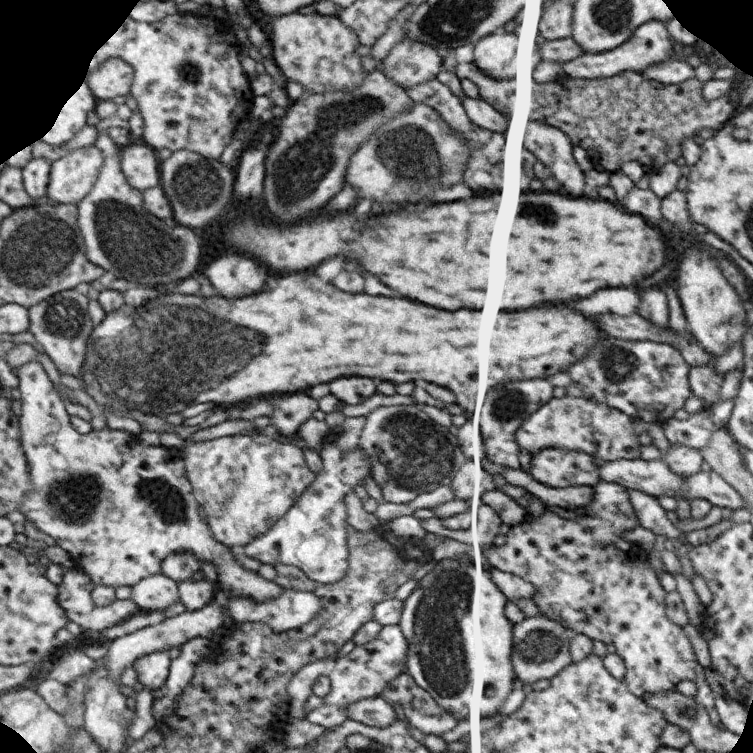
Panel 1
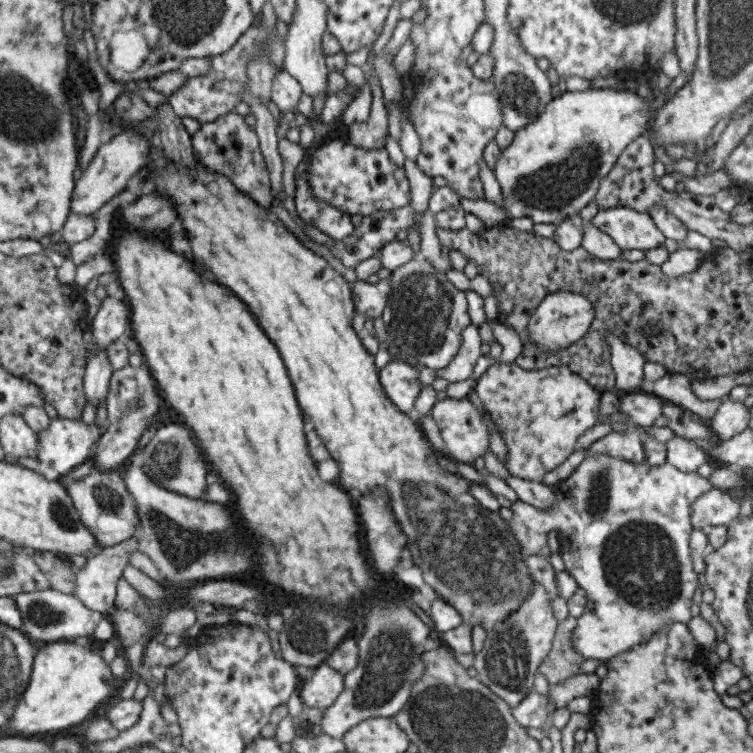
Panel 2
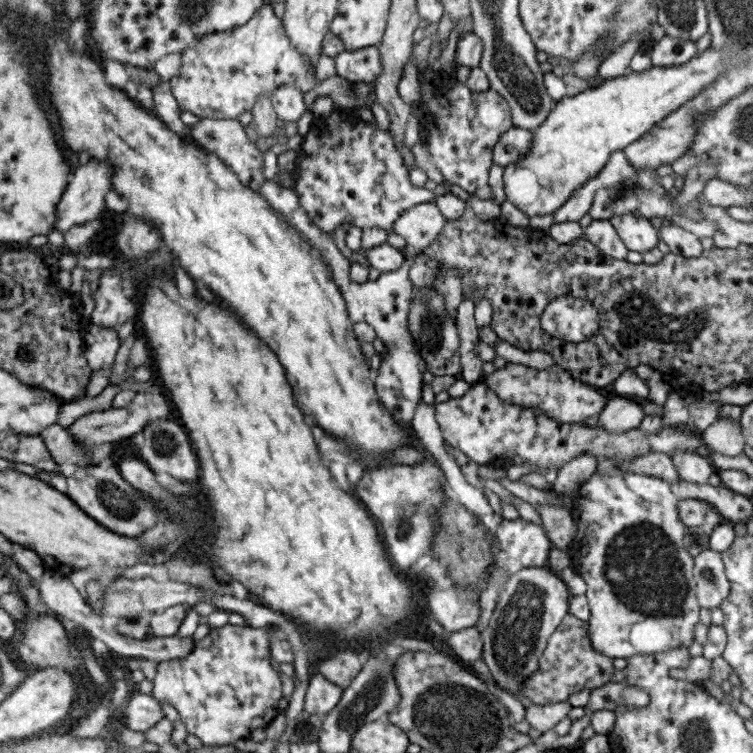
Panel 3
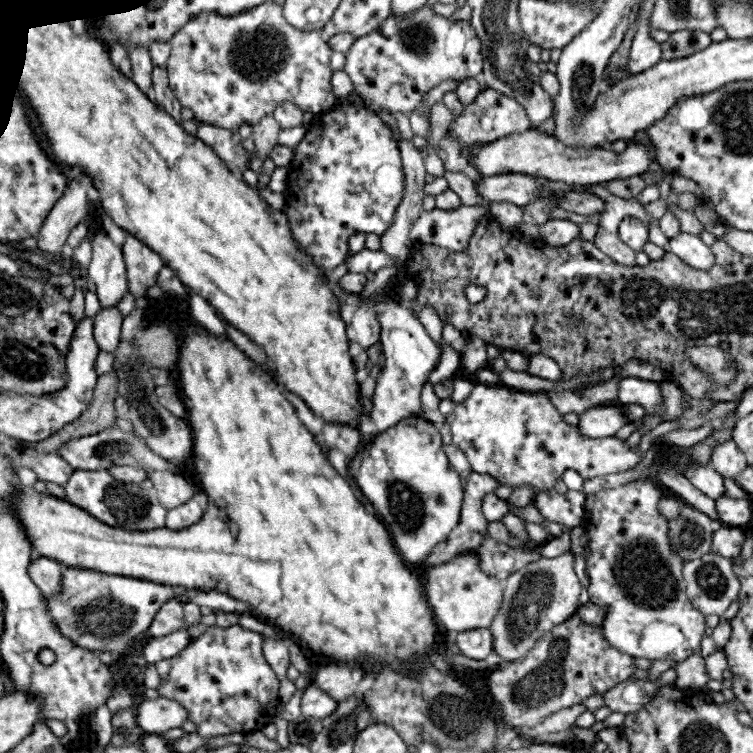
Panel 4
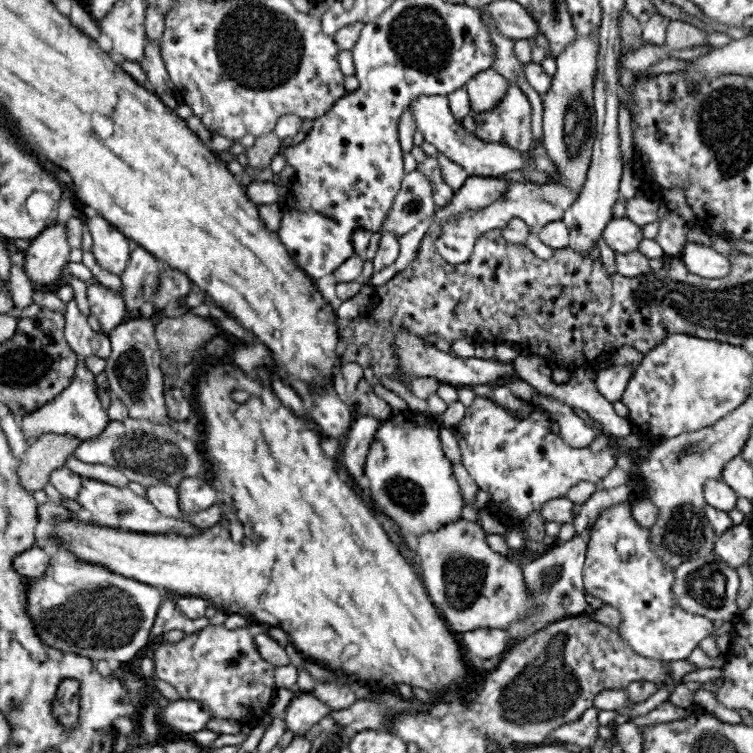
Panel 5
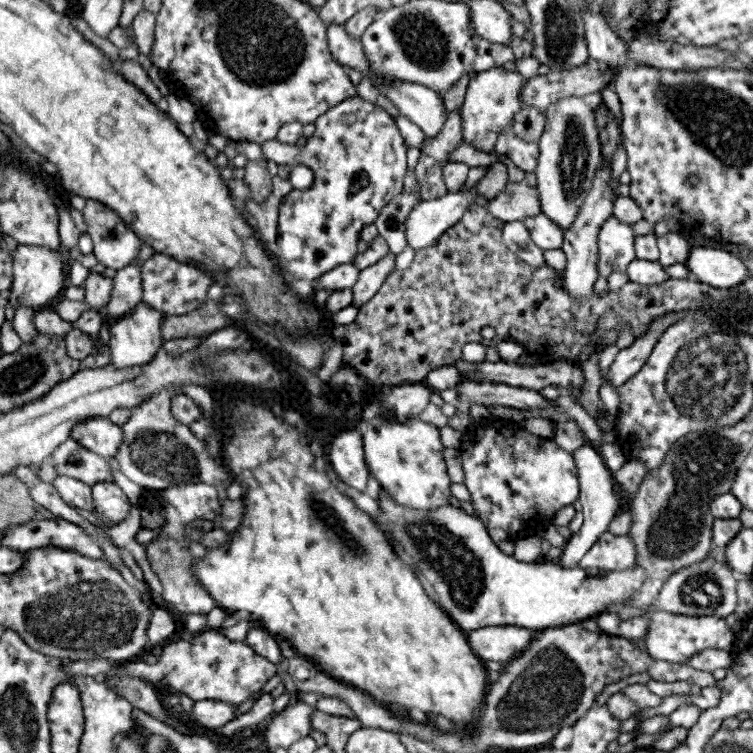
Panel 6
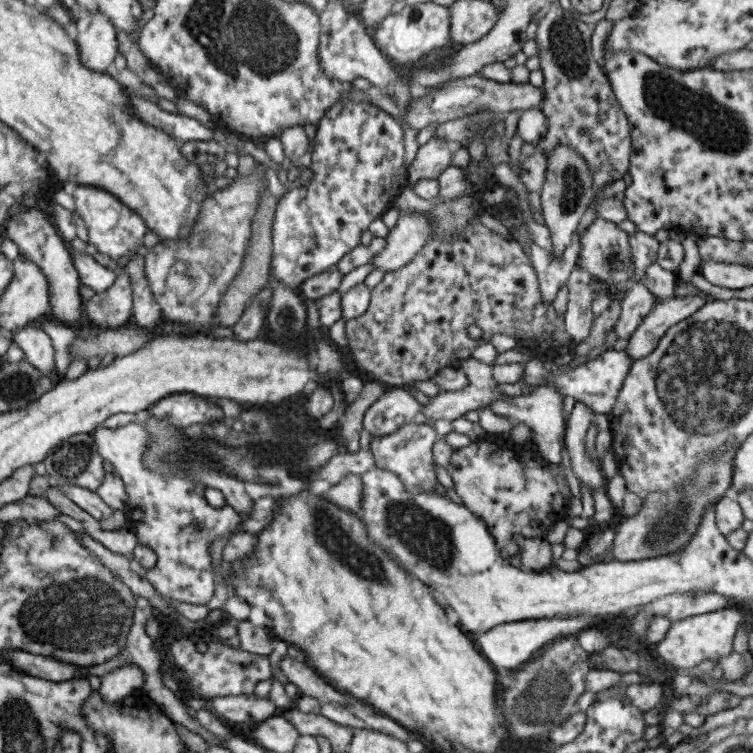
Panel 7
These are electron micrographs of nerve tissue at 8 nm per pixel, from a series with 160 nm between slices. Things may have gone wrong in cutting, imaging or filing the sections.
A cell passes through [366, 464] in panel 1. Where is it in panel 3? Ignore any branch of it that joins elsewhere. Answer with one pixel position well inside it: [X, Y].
[570, 319]

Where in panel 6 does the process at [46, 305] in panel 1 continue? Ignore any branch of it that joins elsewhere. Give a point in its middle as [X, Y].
[597, 492]

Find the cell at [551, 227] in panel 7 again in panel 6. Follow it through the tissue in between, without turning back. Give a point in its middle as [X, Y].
[568, 153]

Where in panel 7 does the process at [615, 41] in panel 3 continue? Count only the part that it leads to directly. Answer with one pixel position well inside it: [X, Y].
[470, 20]

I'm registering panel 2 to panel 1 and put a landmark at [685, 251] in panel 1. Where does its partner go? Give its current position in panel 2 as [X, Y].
[106, 190]

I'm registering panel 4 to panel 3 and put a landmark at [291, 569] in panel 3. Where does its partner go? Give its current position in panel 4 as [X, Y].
[291, 569]

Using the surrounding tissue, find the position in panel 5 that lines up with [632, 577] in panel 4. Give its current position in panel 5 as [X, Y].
[632, 577]

